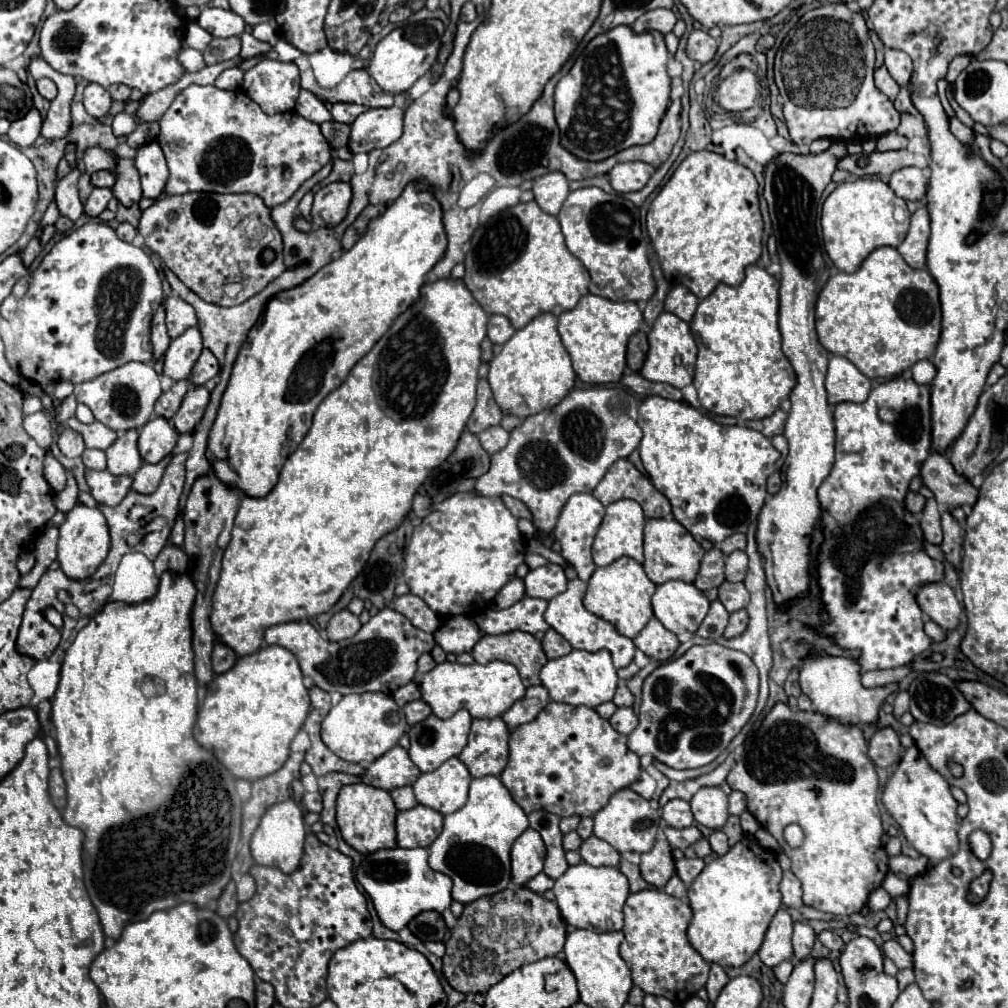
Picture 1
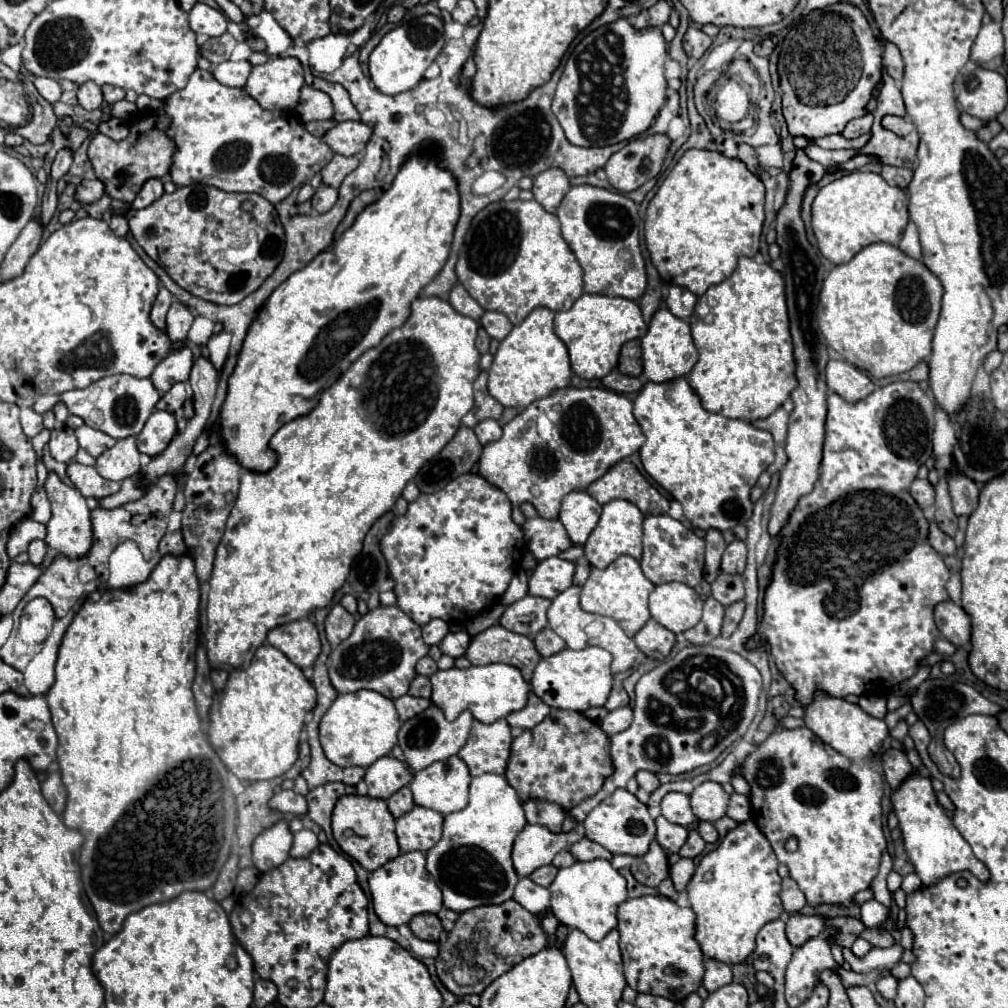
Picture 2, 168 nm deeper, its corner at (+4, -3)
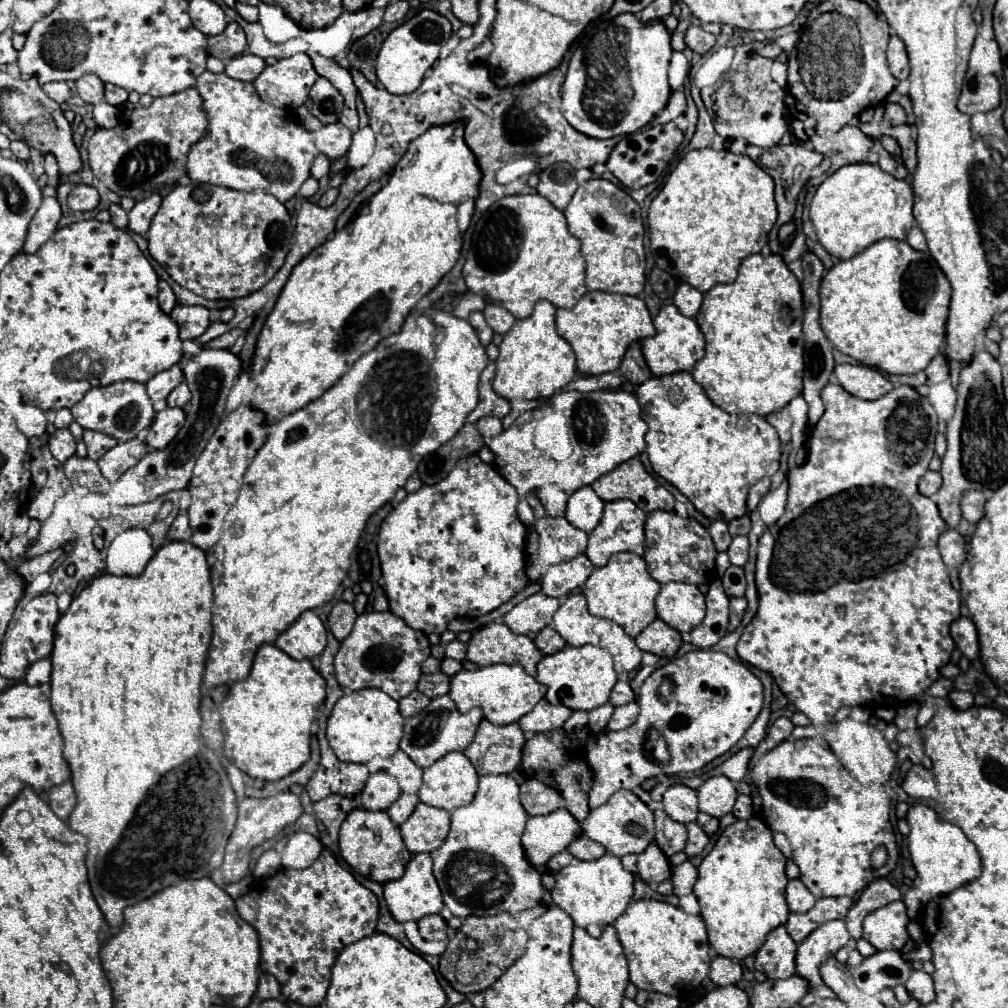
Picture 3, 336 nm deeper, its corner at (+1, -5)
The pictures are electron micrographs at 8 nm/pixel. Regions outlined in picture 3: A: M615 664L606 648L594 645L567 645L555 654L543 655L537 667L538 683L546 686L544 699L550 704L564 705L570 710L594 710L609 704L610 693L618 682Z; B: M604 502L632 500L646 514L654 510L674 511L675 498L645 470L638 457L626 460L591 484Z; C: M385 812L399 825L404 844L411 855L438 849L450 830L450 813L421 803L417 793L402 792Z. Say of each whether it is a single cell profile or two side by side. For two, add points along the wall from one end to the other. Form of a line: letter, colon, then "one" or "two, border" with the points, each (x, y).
A: one
B: one
C: two, border (421, 803), (404, 821), (398, 824)

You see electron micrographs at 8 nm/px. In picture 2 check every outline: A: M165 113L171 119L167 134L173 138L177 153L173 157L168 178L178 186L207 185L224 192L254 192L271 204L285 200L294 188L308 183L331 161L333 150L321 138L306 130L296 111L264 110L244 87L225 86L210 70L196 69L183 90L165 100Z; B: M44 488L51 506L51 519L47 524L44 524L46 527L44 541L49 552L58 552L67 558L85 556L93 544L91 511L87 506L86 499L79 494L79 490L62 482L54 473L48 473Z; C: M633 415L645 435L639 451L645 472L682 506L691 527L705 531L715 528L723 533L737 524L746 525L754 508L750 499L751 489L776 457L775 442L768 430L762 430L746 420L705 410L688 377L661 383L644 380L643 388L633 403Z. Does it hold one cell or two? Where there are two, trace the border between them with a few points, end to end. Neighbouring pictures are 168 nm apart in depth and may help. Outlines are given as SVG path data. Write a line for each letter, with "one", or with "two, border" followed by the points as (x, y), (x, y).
A: one
B: one
C: one

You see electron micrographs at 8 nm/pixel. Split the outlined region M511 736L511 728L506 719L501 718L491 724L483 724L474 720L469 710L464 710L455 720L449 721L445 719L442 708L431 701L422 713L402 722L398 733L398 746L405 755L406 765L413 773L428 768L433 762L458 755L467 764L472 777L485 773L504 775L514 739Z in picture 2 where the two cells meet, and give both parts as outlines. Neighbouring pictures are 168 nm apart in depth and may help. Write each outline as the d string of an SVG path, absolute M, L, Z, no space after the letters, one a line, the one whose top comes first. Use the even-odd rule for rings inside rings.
M432 701L422 713L402 722L398 733L398 746L401 747L401 751L405 755L409 770L416 773L428 768L433 762L447 760L450 756L458 755L459 750L467 743L472 722L474 722L473 714L469 710L461 712L455 720L445 719L442 708Z
M501 718L491 724L474 720L467 743L458 752L472 777L485 773L504 775L510 758L511 728Z

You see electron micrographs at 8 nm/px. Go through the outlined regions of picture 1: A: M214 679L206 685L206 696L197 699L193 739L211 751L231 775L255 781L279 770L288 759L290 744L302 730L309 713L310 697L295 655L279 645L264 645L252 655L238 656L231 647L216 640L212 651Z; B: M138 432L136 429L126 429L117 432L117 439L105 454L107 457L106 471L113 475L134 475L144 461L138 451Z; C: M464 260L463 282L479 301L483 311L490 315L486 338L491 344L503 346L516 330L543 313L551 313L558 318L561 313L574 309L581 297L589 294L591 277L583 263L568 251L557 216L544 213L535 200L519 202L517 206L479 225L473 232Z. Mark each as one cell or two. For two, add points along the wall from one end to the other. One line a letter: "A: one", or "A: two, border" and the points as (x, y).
A: two, border (238, 656), (227, 670), (214, 674)
B: one
C: two, border (490, 315), (502, 314), (516, 329)

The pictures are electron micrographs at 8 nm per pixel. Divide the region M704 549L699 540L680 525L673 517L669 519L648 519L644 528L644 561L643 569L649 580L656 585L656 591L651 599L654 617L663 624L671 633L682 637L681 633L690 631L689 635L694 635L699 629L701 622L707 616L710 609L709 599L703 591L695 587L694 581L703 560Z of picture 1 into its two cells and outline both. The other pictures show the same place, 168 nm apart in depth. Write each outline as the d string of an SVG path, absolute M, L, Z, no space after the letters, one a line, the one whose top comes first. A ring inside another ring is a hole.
M673 517L669 519L648 519L644 528L644 561L643 569L649 580L656 586L667 581L682 580L694 583L704 549L699 540L680 525Z
M682 580L667 581L656 586L651 604L654 617L663 624L663 627L680 638L681 633L685 633L685 631L690 631L689 635L694 635L710 609L710 602L705 593L695 587L694 583L686 583Z

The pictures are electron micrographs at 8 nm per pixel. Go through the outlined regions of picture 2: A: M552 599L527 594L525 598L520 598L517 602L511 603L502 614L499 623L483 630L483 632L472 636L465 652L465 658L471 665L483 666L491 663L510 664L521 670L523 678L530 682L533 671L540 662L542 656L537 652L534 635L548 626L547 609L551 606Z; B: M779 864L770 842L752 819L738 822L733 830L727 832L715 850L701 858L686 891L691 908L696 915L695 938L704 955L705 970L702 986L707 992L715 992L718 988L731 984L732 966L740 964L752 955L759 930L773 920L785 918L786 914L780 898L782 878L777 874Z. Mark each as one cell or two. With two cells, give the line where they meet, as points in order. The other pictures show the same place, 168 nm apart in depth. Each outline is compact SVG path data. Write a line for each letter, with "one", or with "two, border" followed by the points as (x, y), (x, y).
A: two, border (497, 623), (511, 631), (532, 638)
B: two, border (704, 957), (713, 957), (720, 961), (725, 961), (731, 966)

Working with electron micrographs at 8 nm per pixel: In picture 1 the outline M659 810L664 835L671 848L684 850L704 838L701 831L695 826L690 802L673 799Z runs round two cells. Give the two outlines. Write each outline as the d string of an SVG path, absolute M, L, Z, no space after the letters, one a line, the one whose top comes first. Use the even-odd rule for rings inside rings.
M681 799L668 801L664 807L659 808L663 826L674 827L674 829L685 829L694 825L693 812L690 802Z
M691 825L691 827L685 827L685 829L674 829L674 827L663 826L664 835L671 848L687 849L693 843L697 843L704 838L698 827Z

